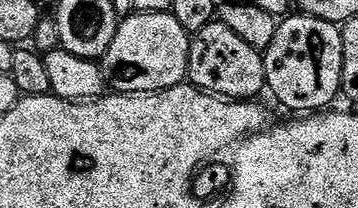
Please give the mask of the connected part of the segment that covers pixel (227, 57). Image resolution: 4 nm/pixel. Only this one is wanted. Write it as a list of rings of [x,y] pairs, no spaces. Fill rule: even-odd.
[[[218,22],[205,26],[205,30],[194,33],[191,42],[191,53],[187,63],[187,80],[194,84],[202,92],[210,92],[212,96],[221,96],[229,100],[238,100],[240,102],[251,102],[256,99],[255,96],[261,93],[267,87],[265,78],[265,66],[263,65],[263,52],[260,49],[249,46],[245,38],[237,38],[229,26]]]

